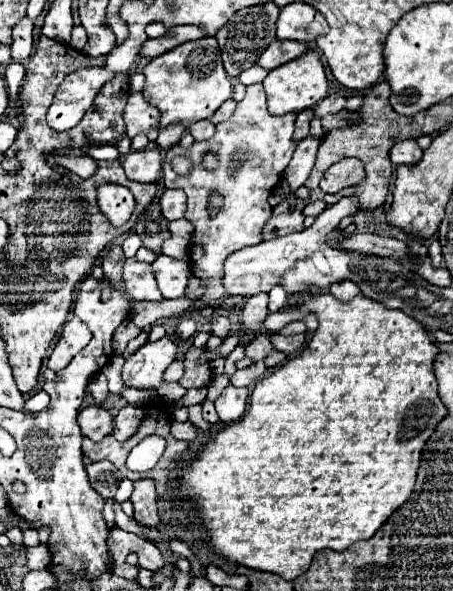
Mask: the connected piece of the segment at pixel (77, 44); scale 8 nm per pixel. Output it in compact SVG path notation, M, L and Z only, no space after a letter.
M74 26L74 30L72 30L72 40L70 40L70 46L72 46L74 50L82 50L82 48L86 46L86 42L88 42L88 36L86 36L86 30L84 30L84 26Z

